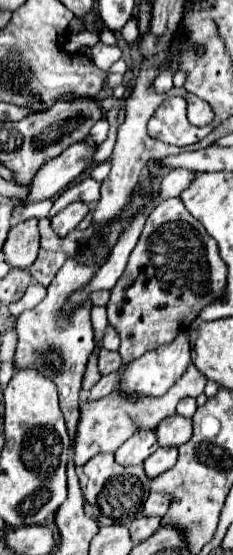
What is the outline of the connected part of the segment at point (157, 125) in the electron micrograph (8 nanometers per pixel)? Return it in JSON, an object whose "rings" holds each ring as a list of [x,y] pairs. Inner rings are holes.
{"rings":[[[174,97],[164,101],[149,121],[149,133],[169,145],[185,147],[201,141],[215,129],[215,119],[213,127],[193,127],[185,113],[187,102],[184,98]]]}

